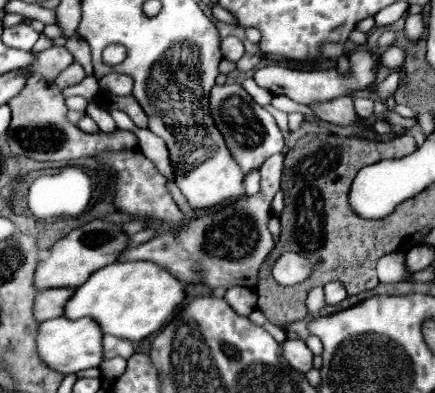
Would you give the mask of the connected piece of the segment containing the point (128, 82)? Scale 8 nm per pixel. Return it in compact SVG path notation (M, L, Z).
M108 73L106 77L100 79L100 87L102 91L110 93L110 95L130 95L132 93L132 77L122 75L122 73Z

